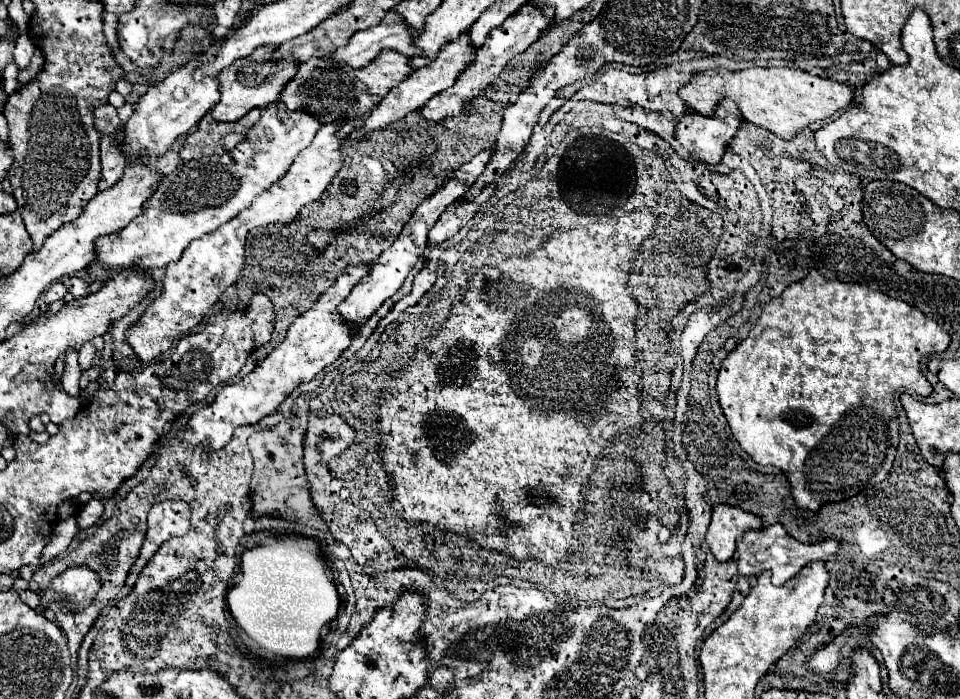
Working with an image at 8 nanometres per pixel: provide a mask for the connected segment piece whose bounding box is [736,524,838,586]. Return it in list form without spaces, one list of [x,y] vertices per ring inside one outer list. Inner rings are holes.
[[[772,524],[768,528],[760,530],[748,530],[740,540],[736,548],[736,562],[738,562],[738,572],[742,576],[758,576],[764,570],[772,572],[772,583],[775,586],[782,586],[786,580],[794,578],[804,564],[814,562],[814,560],[828,560],[828,556],[838,552],[838,542],[836,540],[824,540],[818,544],[802,544],[794,540],[792,536],[786,534],[782,524]]]

